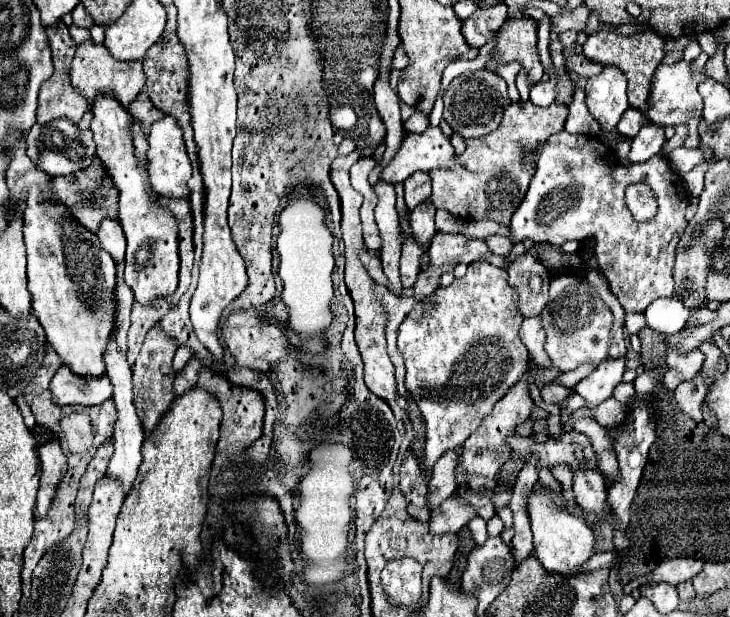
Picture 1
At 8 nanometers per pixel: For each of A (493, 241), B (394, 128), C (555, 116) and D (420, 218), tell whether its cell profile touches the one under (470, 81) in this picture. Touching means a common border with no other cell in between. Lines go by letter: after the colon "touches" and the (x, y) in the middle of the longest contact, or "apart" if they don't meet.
A: apart
B: apart
C: touches (492, 130)
D: apart

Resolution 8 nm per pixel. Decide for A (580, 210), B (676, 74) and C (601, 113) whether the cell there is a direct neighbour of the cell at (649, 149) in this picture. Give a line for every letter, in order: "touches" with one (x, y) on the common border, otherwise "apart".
A: touches (645, 161)
B: touches (657, 123)
C: apart

